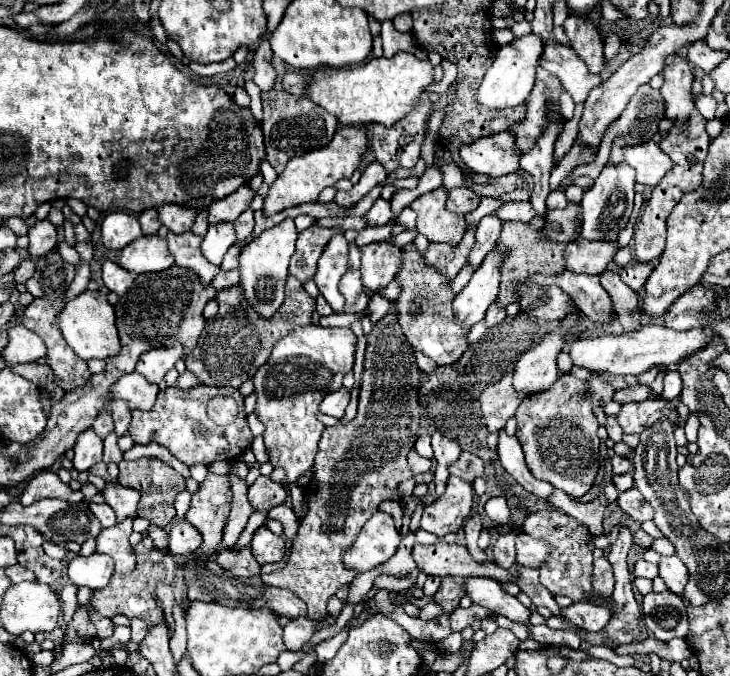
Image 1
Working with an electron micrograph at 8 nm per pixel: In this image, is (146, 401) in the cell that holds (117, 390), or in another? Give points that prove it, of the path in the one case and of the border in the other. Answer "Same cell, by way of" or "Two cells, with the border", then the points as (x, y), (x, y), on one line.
Same cell, by way of (132, 396)

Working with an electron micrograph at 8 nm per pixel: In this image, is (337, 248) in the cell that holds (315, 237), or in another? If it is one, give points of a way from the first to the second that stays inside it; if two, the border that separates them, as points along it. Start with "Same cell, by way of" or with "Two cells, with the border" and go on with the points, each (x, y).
Two cells, with the border (313, 278), (316, 274), (318, 261), (326, 245), (332, 240), (332, 237), (335, 237), (337, 234), (343, 234)

